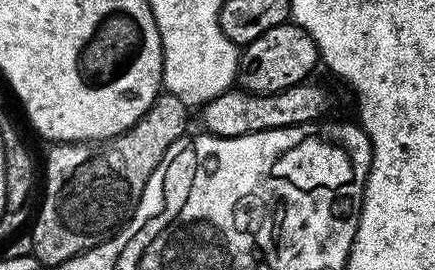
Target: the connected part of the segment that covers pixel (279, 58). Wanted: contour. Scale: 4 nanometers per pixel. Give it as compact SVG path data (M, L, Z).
M287 22L280 26L272 26L272 30L264 30L260 38L241 49L238 61L237 83L247 92L283 92L303 83L314 67L319 67L318 44L308 34L308 30L299 24Z

